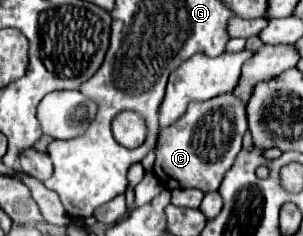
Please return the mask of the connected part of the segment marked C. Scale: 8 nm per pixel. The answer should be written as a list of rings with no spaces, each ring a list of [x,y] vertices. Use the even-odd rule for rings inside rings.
[[[221,94],[207,102],[191,102],[187,112],[169,128],[163,128],[159,134],[153,172],[171,190],[195,186],[205,194],[215,192],[241,150],[245,130],[245,104],[237,96]]]

